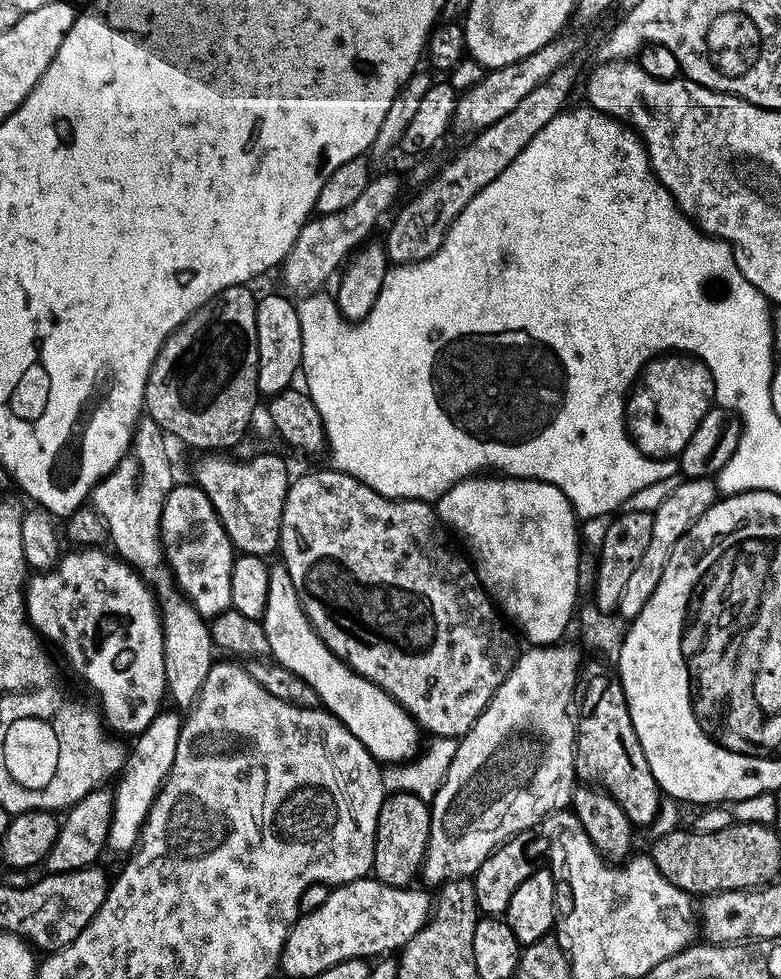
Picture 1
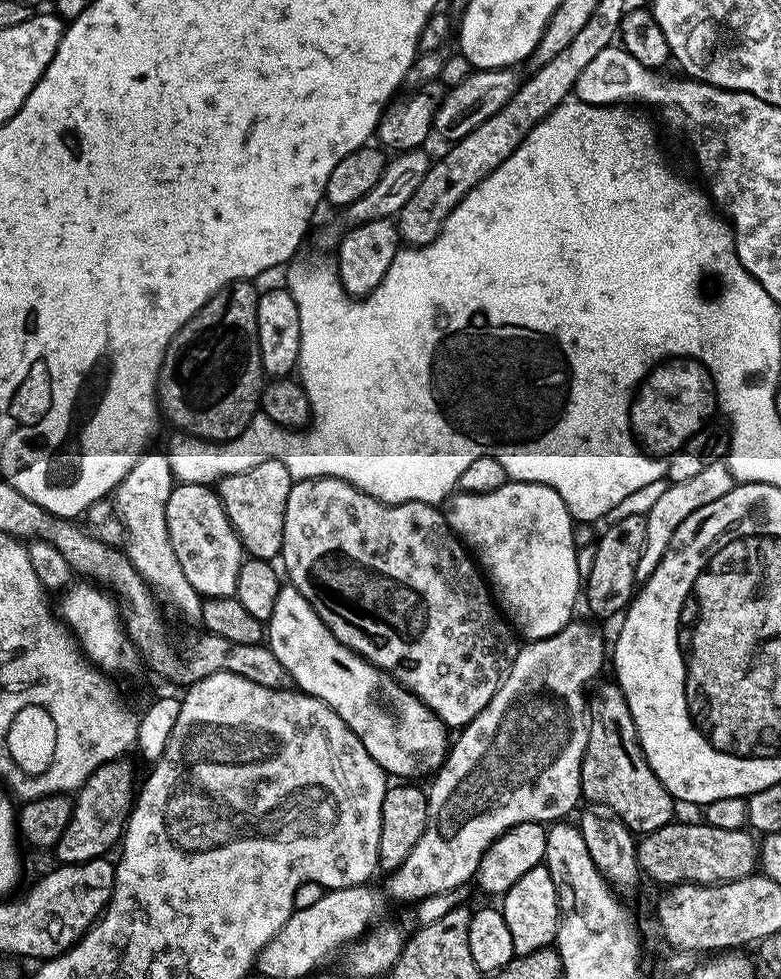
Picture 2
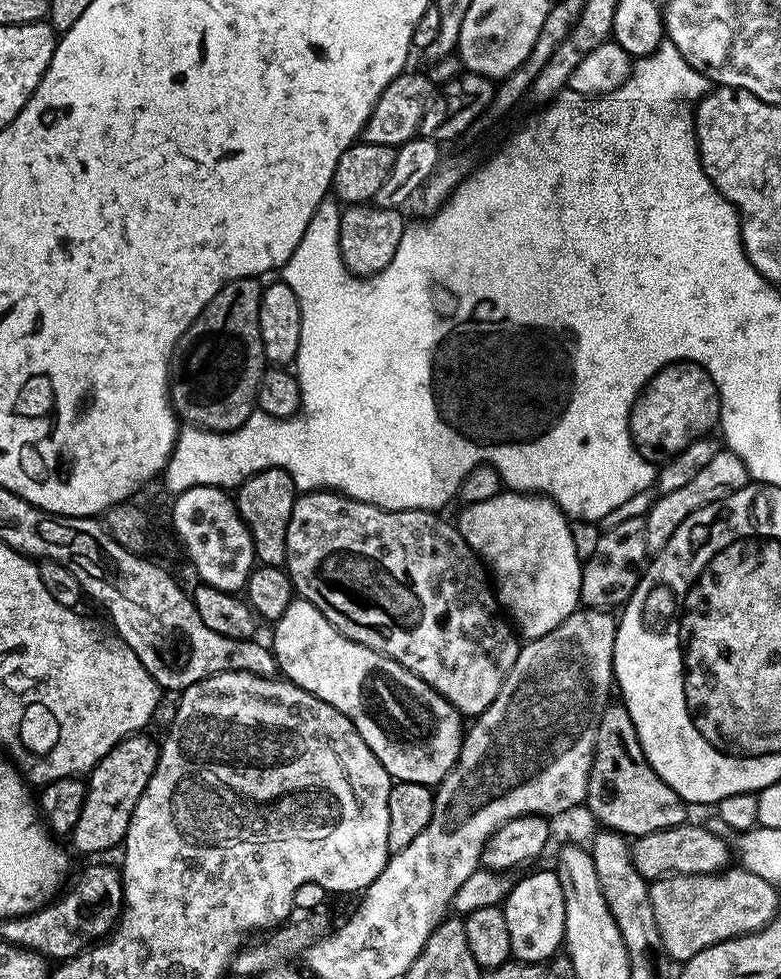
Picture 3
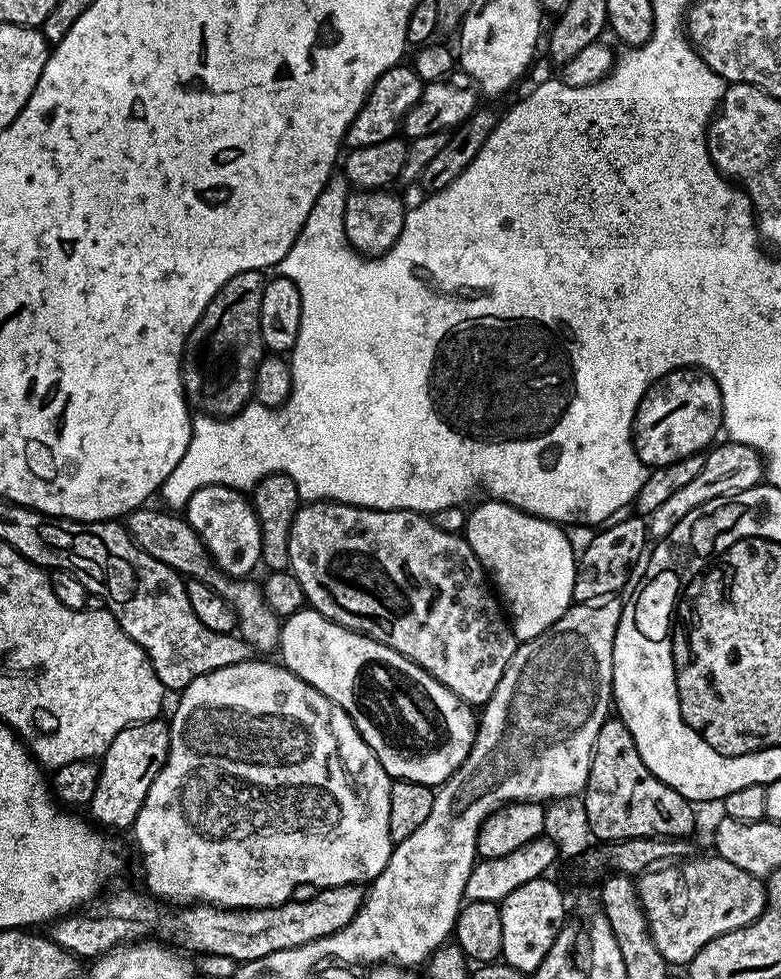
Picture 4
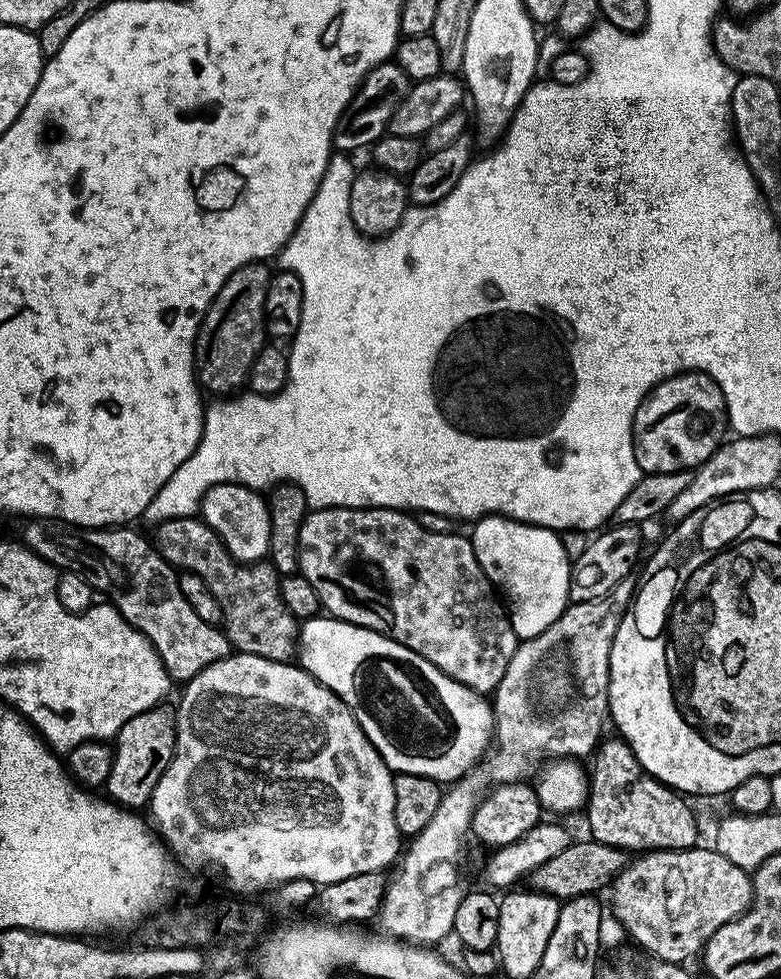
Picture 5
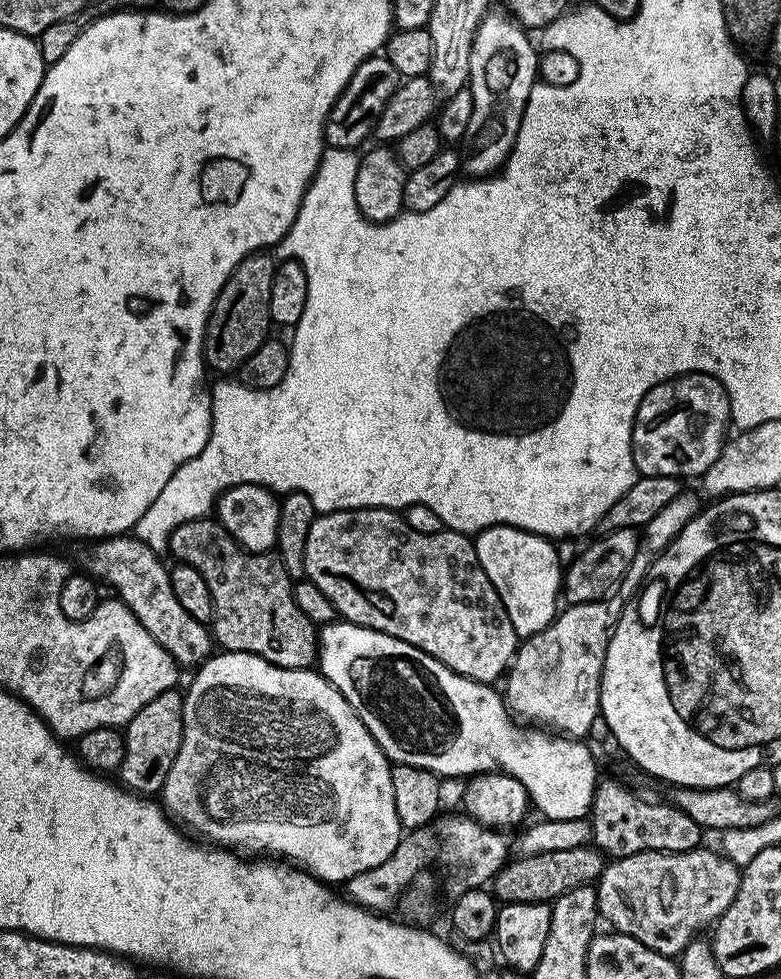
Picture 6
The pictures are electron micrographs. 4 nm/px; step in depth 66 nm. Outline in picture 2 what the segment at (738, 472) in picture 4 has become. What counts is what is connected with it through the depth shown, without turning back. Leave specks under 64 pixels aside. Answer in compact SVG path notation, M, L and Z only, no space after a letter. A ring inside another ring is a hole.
M724 460L710 462L710 466L703 468L694 478L689 478L686 482L677 484L669 483L667 490L659 496L658 502L651 506L647 515L644 516L646 522L646 546L642 550L642 558L638 558L638 570L636 571L637 581L643 582L654 574L658 562L662 562L662 554L670 546L670 538L674 538L674 530L694 514L694 510L702 510L706 502L718 502L722 494L730 494L734 487L732 472L728 469Z

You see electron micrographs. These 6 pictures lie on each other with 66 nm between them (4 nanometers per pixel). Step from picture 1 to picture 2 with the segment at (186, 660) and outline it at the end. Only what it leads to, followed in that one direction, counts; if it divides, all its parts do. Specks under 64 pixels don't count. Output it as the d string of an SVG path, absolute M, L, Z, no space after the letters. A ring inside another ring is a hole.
M149 450L138 458L130 474L126 474L126 478L122 478L122 482L116 487L114 507L124 523L128 560L167 607L169 604L184 620L199 622L204 600L186 579L182 565L178 562L178 554L174 554L170 530L166 526L166 502L170 502L173 487L174 477L167 455L163 451L160 453Z

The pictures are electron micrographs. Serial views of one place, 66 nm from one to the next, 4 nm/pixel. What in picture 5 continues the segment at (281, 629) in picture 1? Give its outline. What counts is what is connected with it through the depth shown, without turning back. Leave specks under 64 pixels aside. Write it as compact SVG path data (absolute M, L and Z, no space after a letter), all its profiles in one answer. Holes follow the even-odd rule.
M308 617L307 620L303 621L302 627L298 632L298 664L305 672L309 672L319 684L325 684L350 709L359 724L359 728L366 734L367 740L378 750L385 766L394 774L426 777L435 780L439 784L452 784L463 779L468 772L473 770L480 760L485 757L487 750L493 743L494 729L496 727L494 708L489 701L488 704L484 701L487 699L481 693L475 692L474 689L462 683L458 683L446 675L444 671L438 670L428 659L422 658L414 650L402 646L396 640L391 640L389 636L383 636L380 632L372 632L366 627L358 627L356 624L346 623L336 617Z

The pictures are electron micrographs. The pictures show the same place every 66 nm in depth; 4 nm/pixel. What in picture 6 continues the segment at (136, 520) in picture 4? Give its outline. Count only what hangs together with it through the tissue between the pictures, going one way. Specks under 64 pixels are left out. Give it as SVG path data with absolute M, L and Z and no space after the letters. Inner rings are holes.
M205 518L202 520L191 520L190 522L182 522L182 526L178 526L168 537L168 552L176 555L175 558L179 563L188 564L198 573L202 574L202 578L206 580L206 586L209 587L210 598L213 602L212 621L210 623L210 631L214 637L215 643L219 645L225 652L253 652L256 656L260 656L266 662L276 664L280 668L306 668L311 669L318 660L318 628L313 624L312 620L306 616L298 606L296 594L294 591L294 581L288 576L286 566L281 562L279 555L272 552L248 552L237 540L222 526L219 520L215 518Z

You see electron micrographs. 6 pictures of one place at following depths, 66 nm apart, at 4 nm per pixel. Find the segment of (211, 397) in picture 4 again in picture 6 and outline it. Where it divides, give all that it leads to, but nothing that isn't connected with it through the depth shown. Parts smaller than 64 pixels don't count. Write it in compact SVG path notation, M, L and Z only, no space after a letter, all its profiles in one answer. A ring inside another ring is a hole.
M267 251L251 253L230 274L216 296L204 331L204 363L216 374L232 374L269 339L270 290L274 286L277 261Z

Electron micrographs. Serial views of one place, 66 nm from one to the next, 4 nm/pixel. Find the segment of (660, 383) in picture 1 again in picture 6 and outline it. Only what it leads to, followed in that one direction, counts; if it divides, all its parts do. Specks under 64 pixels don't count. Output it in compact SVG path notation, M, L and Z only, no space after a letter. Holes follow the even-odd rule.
M688 372L654 386L646 398L642 398L632 427L632 457L637 473L640 476L703 477L724 449L731 415L726 390L705 372Z

